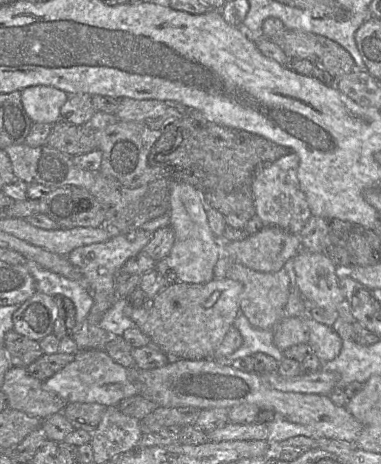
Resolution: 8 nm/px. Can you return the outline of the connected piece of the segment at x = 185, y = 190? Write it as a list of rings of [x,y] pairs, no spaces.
[[[170,181],[170,227],[174,232],[174,243],[168,257],[172,261],[177,281],[204,284],[214,279],[214,267],[222,251],[220,240],[209,227],[206,207],[200,191],[194,186]]]

